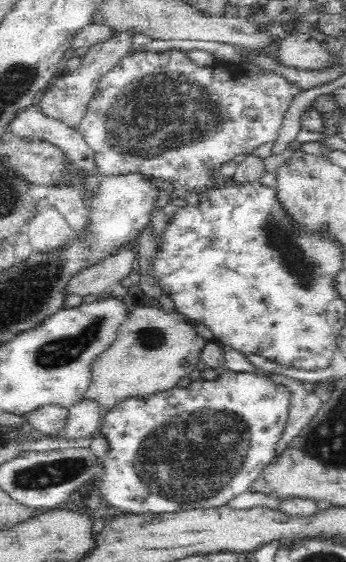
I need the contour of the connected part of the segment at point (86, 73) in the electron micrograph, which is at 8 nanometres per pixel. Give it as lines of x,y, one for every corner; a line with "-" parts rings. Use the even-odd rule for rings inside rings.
136,27
119,31
111,39
98,43
83,52
83,60
80,66
71,73
65,72
59,75
53,86
48,88
48,92
39,96
38,107
40,111
55,120
61,121
68,128
75,130
78,123
85,119
87,109
101,76
110,71
110,68
113,67
118,59
136,48
133,44
133,36
136,33
138,33

